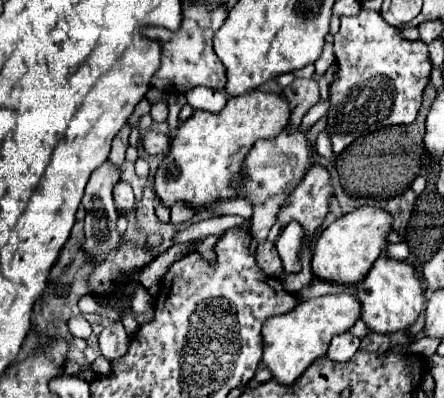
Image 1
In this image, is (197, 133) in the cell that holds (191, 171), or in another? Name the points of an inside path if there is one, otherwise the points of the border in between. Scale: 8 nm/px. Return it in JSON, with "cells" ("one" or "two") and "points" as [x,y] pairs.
{"cells":"one","points":[[183,165]]}

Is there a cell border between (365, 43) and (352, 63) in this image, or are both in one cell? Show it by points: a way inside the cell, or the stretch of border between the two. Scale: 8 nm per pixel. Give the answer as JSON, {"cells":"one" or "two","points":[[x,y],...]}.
{"cells":"one","points":[[354,51]]}

